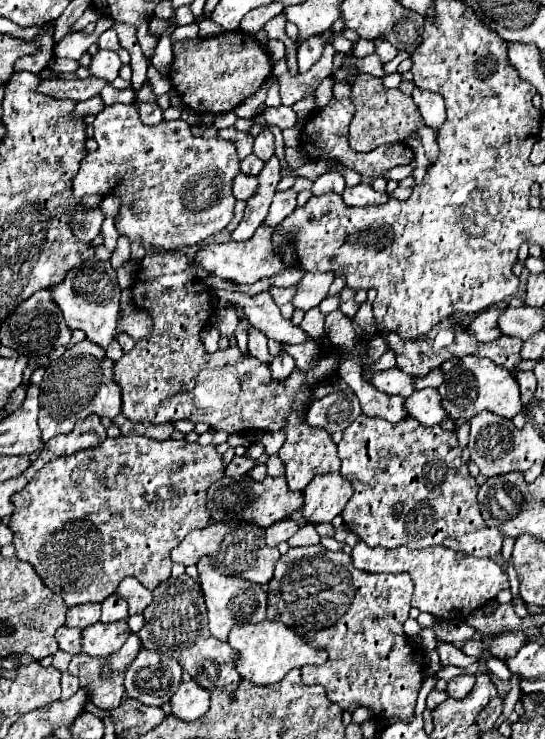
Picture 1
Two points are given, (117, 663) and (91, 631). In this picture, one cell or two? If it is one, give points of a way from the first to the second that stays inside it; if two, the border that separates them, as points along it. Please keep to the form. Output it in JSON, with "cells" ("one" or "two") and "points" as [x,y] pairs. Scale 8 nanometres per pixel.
{"cells":"two","points":[[83,653],[95,657],[111,656],[122,648],[131,633]]}

